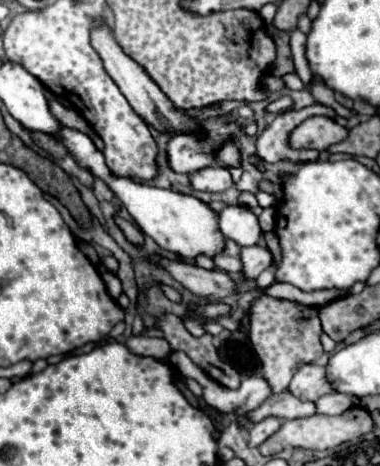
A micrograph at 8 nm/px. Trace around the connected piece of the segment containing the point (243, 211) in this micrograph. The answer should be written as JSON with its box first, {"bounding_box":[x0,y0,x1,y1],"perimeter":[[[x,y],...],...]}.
{"bounding_box":[219,205,261,247],"perimeter":[[[227,205],[219,211],[219,231],[241,247],[257,245],[261,241],[261,227],[257,217],[249,207],[243,205]]]}

